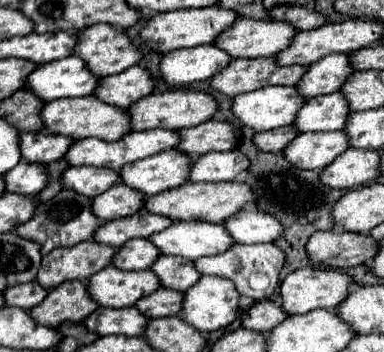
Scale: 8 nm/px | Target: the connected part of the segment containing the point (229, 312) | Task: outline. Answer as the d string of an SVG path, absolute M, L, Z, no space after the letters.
M204 275L184 293L180 317L200 333L210 333L236 319L238 299L240 295L228 279Z

